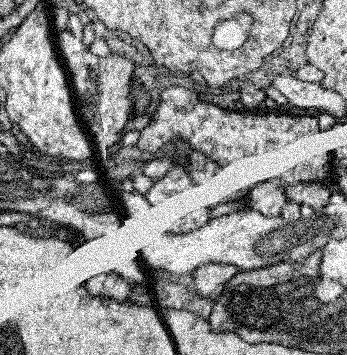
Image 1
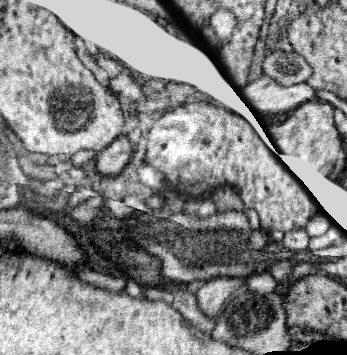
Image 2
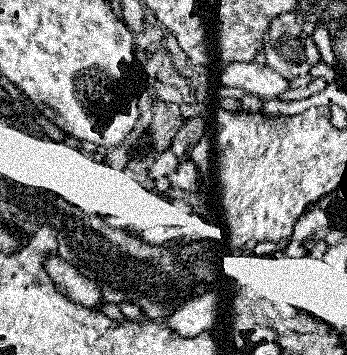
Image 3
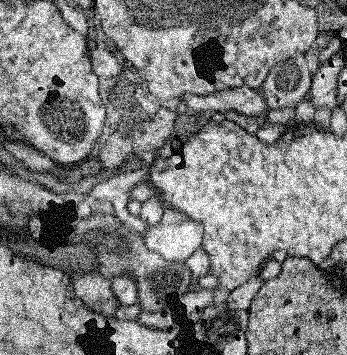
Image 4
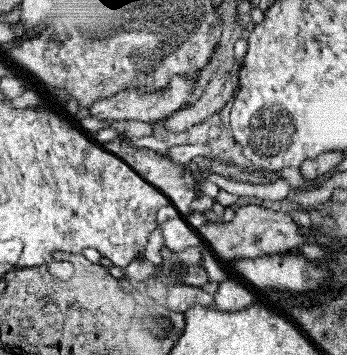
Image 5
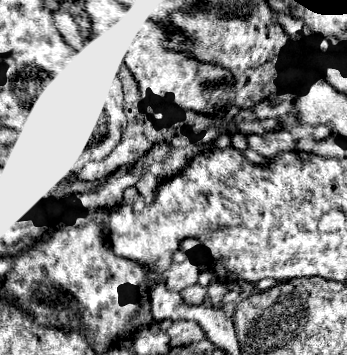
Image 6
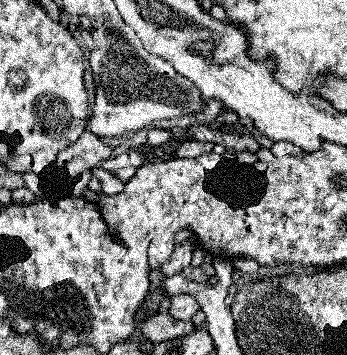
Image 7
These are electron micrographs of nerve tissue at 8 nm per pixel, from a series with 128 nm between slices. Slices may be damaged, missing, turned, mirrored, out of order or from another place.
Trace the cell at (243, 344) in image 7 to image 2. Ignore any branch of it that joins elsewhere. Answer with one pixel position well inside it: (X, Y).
(327, 305)

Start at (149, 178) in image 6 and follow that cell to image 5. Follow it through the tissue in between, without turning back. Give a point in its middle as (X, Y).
(277, 192)

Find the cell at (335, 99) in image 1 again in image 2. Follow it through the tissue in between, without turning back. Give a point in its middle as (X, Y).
(287, 99)

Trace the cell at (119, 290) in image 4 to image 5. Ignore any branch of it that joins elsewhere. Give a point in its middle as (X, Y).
(253, 229)

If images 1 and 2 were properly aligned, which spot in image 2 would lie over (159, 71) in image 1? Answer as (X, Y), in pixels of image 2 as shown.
(172, 84)

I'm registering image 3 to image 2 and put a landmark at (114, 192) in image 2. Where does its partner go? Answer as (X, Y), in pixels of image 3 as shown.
(149, 186)

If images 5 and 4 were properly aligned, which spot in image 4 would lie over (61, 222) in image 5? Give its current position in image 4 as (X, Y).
(303, 233)

